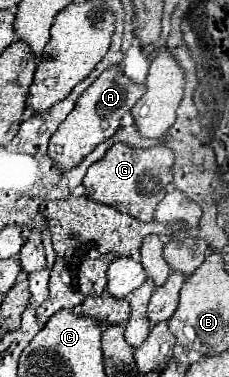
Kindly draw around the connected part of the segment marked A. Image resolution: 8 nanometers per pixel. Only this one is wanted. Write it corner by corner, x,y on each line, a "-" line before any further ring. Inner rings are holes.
111,65
107,67
77,99
75,109
69,113
69,117
59,125
59,129
53,133
49,141
49,155
55,161
59,169
71,169
73,165
81,163
87,153
91,153
101,141
109,139
121,123
121,117
131,111
131,107
141,99
145,93
145,83
133,83
125,77
121,67

